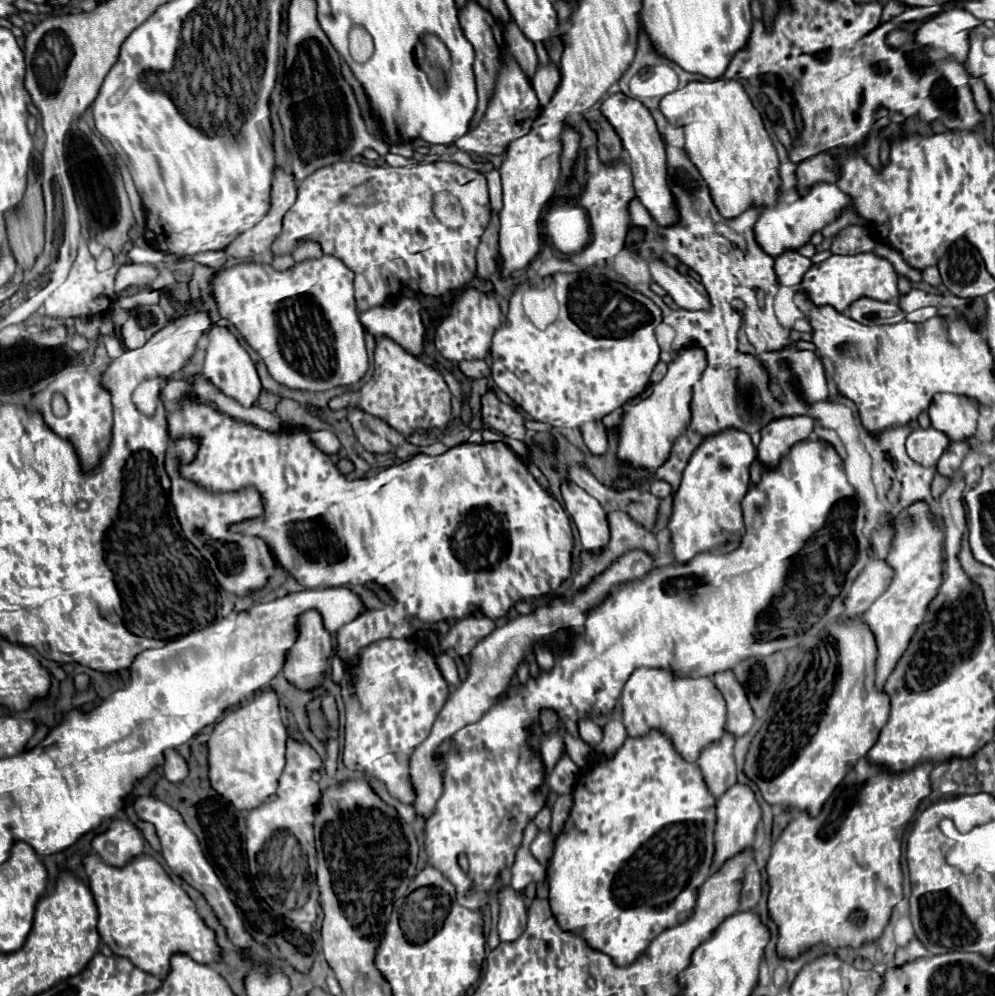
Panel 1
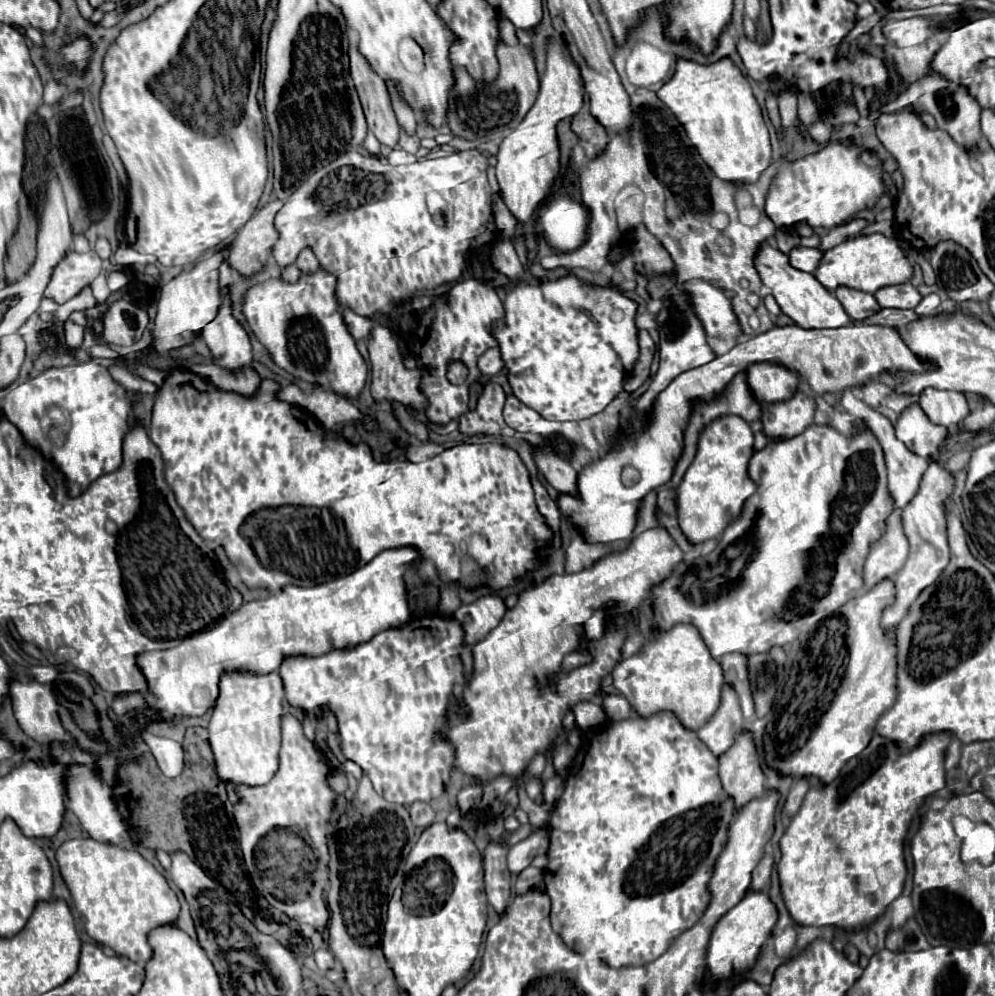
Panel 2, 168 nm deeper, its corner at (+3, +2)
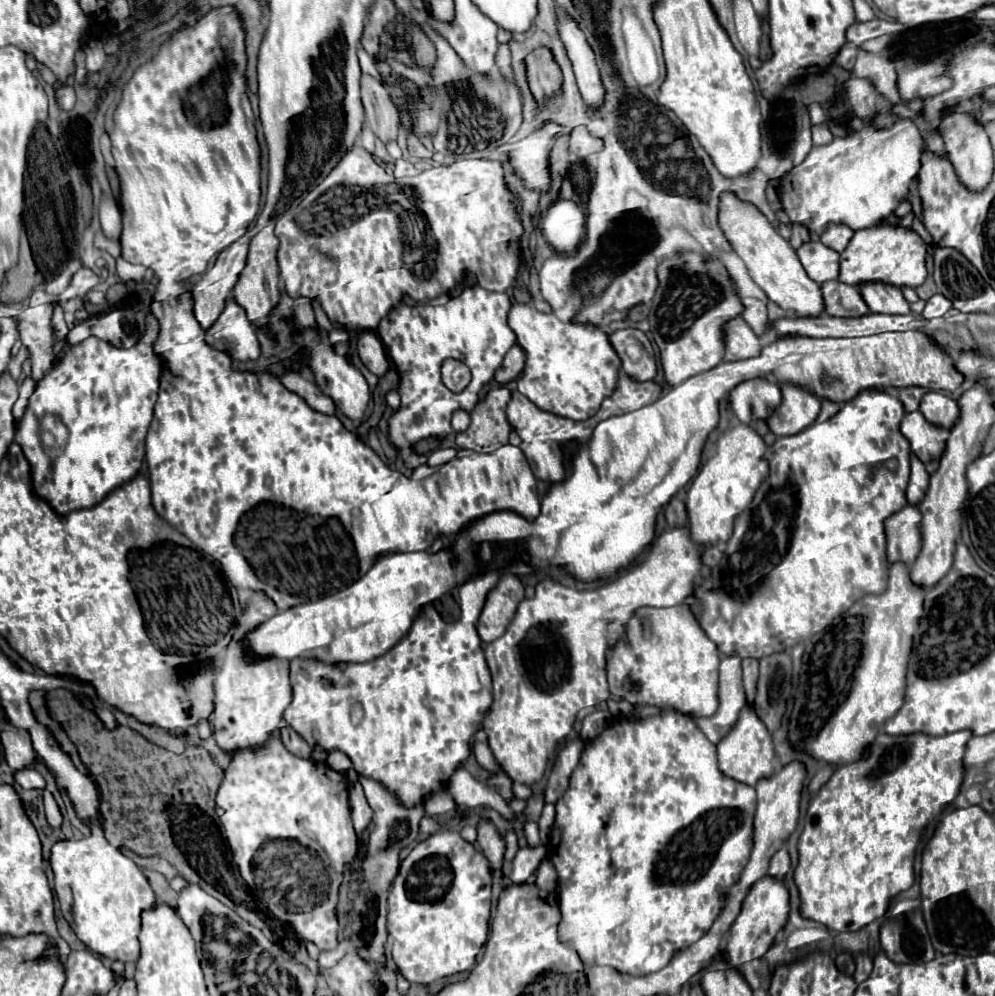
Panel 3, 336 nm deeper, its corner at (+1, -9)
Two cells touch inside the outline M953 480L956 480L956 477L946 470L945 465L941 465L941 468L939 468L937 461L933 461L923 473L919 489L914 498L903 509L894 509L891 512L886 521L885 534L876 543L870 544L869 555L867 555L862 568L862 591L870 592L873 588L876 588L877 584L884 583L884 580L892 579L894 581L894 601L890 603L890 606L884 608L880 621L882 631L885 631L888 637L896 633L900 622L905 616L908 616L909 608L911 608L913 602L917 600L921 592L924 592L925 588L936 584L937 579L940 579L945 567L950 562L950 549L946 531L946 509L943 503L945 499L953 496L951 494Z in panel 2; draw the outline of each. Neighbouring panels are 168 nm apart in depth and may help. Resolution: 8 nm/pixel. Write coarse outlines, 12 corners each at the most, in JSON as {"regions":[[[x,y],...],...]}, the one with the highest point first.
{"regions":[[[933,461],[901,513],[909,544],[880,625],[893,636],[950,562],[944,500],[954,475]],[[894,509],[886,532],[870,544],[862,591],[894,579],[909,544]]]}

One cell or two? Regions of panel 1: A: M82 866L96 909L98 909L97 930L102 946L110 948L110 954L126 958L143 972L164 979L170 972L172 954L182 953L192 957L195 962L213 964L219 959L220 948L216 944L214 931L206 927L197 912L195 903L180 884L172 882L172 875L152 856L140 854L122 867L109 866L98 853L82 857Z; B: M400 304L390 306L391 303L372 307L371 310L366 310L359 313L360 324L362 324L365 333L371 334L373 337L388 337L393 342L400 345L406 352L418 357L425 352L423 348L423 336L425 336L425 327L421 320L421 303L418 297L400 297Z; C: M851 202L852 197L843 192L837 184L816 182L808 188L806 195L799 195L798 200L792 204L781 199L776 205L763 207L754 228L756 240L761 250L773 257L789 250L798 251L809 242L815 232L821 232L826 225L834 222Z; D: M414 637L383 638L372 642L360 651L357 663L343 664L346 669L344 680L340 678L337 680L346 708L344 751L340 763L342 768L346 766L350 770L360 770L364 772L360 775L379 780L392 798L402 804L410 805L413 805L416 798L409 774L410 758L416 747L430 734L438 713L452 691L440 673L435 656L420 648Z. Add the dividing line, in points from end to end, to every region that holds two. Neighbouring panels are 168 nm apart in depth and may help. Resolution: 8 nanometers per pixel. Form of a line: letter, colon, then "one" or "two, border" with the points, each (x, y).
A: one
B: one
C: one
D: one

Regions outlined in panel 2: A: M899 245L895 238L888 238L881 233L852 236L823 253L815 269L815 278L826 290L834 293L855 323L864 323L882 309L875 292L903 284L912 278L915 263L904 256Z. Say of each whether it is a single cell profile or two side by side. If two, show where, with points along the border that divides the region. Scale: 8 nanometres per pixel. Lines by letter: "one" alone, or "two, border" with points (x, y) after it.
A: two, border (834, 292), (840, 286), (852, 286), (855, 289), (861, 289), (874, 295)

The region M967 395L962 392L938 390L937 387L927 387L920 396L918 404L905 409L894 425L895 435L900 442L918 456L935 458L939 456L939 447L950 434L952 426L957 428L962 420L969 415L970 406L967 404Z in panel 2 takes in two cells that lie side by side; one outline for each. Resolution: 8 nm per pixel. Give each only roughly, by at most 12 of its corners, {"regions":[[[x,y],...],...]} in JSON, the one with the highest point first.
{"regions":[[[927,387],[918,403],[951,430],[969,415],[962,392]],[[918,404],[894,425],[900,442],[918,456],[935,458],[950,434]]]}

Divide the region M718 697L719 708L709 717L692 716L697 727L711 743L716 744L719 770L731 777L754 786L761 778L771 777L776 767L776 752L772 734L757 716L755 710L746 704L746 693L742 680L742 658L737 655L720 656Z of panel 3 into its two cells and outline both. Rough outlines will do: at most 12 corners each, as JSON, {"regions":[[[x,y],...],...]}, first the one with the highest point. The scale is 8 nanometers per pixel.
{"regions":[[[720,656],[719,708],[692,716],[719,743],[746,704],[742,658]],[[745,704],[716,743],[719,770],[752,786],[776,770],[771,735]]]}

